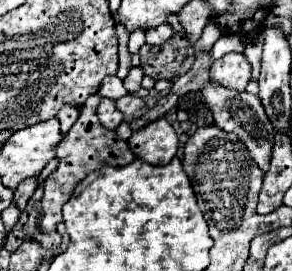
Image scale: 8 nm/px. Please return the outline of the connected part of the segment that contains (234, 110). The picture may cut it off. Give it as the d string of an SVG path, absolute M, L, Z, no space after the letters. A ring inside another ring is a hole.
M207 81L201 89L205 103L209 105L215 125L221 127L227 133L235 133L249 149L251 157L257 161L257 165L261 167L263 173L267 173L267 167L271 163L271 143L275 139L275 129L271 125L271 121L265 115L265 109L261 105L261 99L257 95L249 95L247 91L239 93L235 89L227 89L227 87L219 87L219 83L215 81Z

